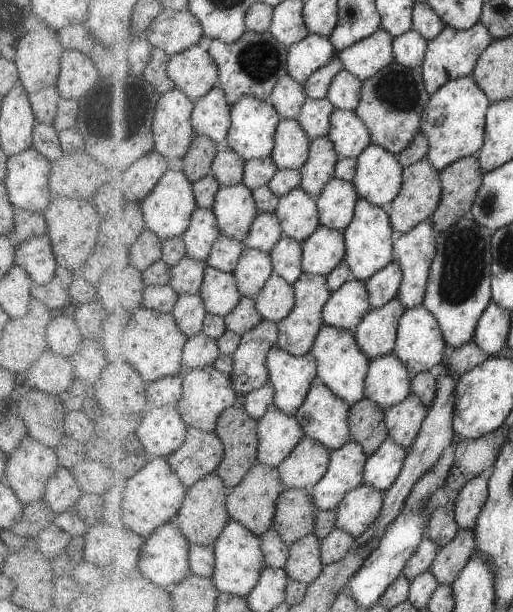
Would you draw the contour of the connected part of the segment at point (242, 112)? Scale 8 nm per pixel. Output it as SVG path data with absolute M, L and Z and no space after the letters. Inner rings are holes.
M249 95L241 97L240 101L232 106L232 126L225 146L238 152L238 155L241 155L246 162L256 158L270 158L275 146L277 127L283 118L278 110L268 101Z

